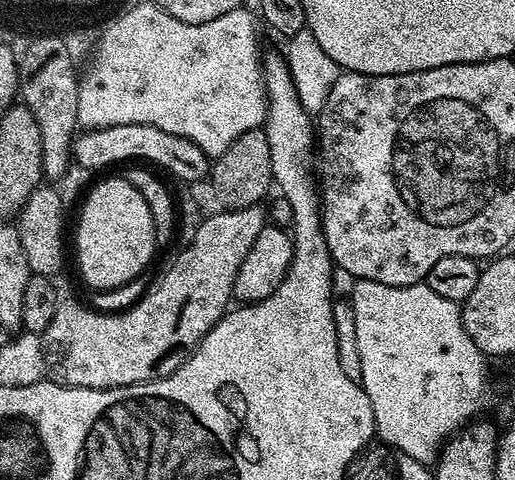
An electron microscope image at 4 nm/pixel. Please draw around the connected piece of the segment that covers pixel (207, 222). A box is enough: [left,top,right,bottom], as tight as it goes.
[44,206,267,389]

